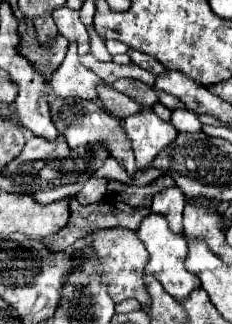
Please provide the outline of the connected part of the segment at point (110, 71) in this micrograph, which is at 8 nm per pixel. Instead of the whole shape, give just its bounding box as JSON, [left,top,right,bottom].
[80,53,156,87]

